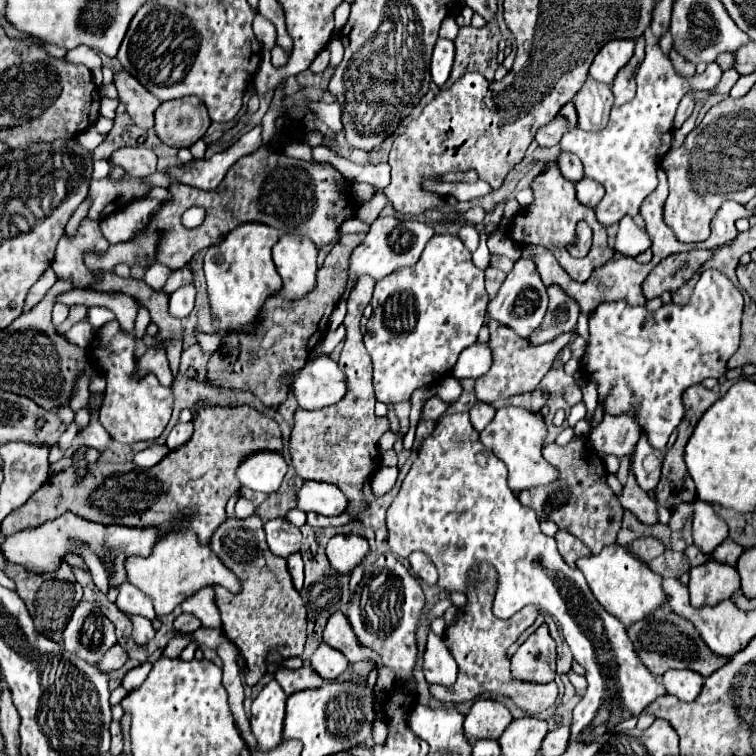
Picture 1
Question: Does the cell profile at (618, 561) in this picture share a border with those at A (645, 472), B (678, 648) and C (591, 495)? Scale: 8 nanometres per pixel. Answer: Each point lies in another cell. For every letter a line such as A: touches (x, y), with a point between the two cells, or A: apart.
A: apart
B: touches (648, 615)
C: touches (603, 548)

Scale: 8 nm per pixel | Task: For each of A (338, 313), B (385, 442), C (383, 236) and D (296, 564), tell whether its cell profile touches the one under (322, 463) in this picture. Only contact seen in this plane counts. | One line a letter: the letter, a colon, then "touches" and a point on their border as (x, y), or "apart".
A: touches (346, 312)
B: touches (379, 439)
C: touches (368, 276)
D: apart

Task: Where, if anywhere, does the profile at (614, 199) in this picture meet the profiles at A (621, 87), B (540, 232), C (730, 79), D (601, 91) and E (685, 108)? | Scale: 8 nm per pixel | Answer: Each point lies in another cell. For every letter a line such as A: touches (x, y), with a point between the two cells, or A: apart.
A: touches (635, 74)
B: touches (598, 220)
C: touches (719, 81)
D: touches (598, 130)
E: touches (676, 110)

